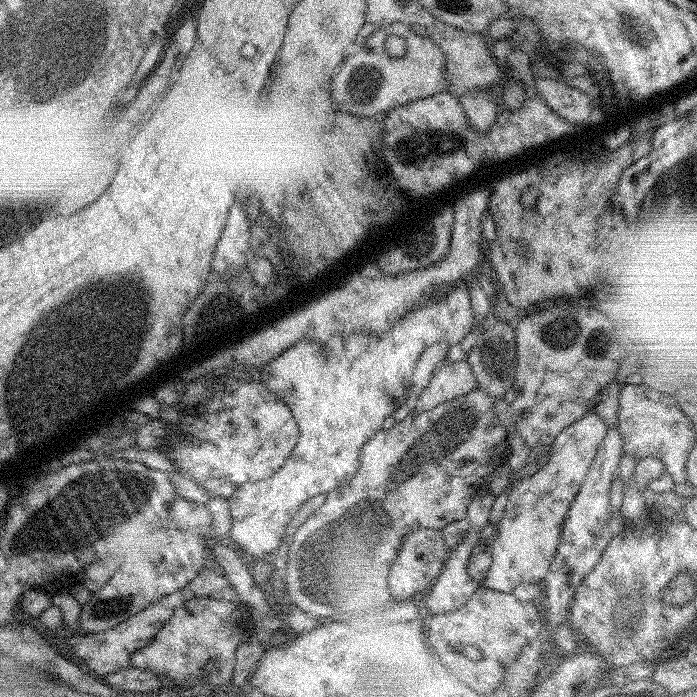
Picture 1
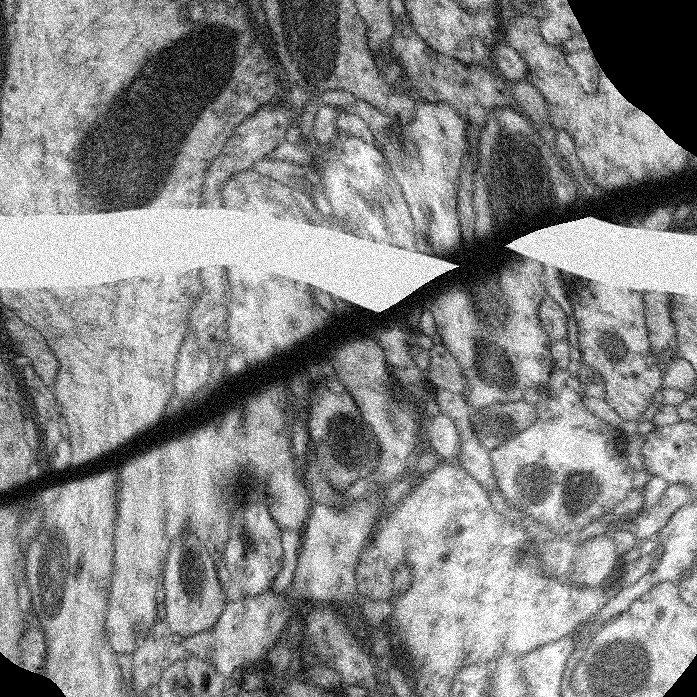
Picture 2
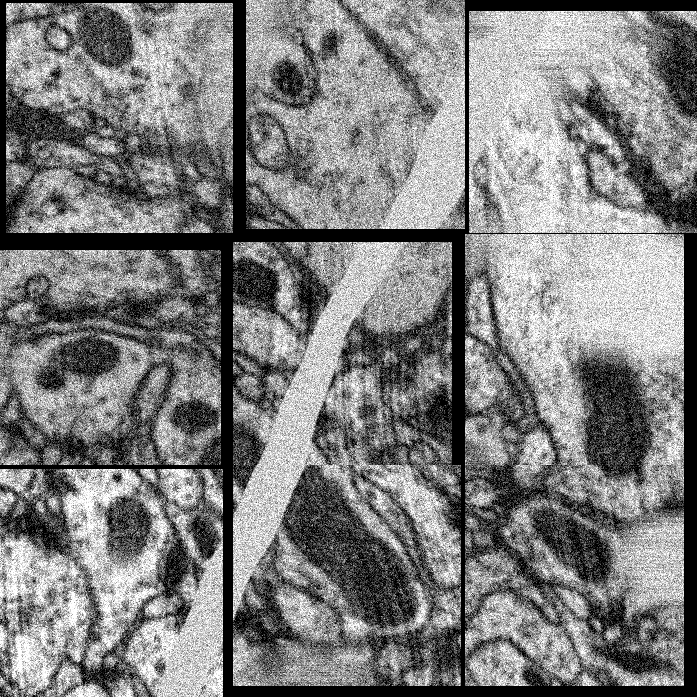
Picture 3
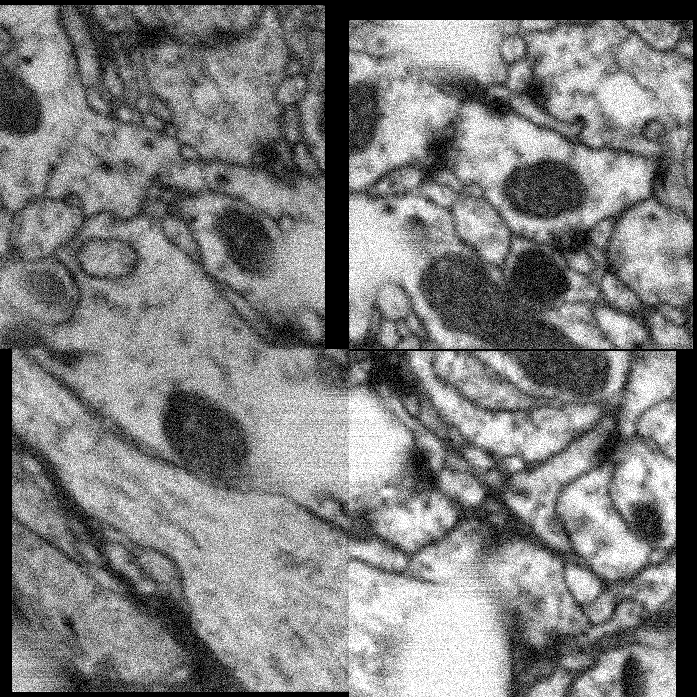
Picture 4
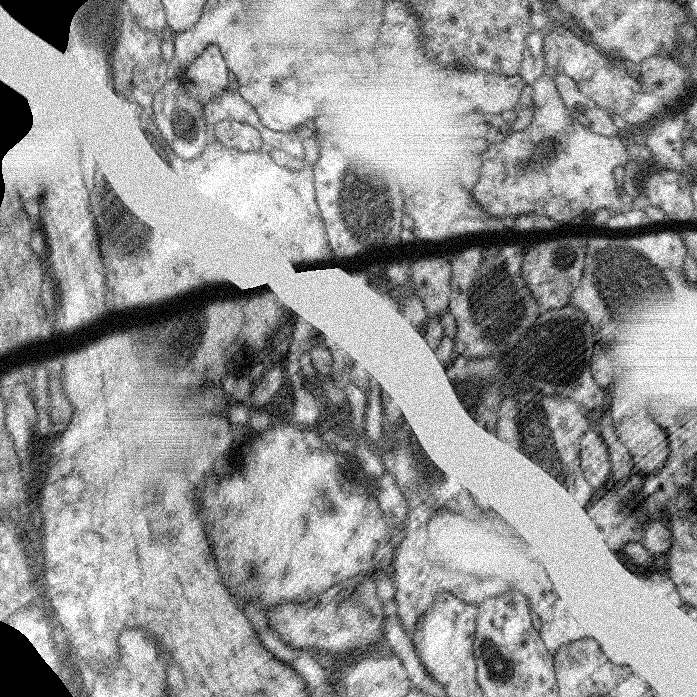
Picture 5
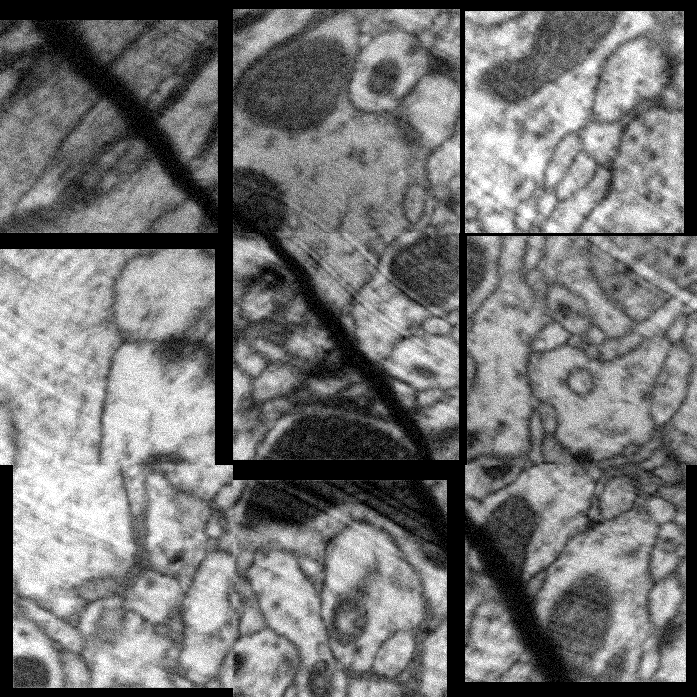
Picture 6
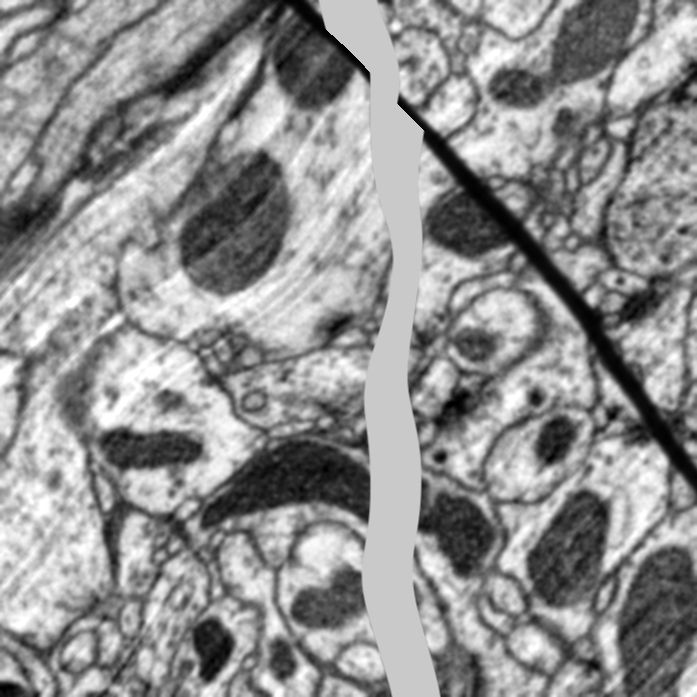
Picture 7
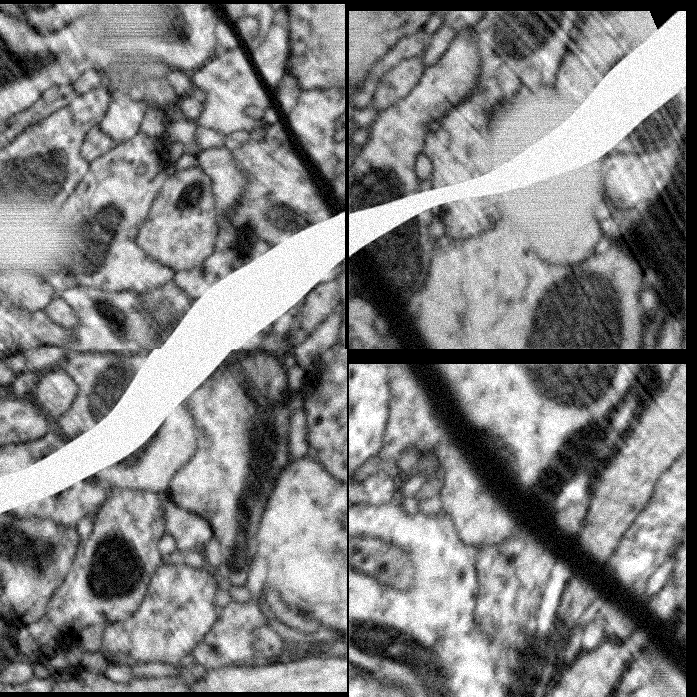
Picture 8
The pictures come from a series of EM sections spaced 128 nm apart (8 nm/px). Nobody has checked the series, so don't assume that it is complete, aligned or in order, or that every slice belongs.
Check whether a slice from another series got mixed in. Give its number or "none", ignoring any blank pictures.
none

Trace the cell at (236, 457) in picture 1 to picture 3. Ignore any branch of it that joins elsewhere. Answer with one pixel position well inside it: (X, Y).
(434, 466)

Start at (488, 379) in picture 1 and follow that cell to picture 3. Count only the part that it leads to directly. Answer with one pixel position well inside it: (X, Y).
(146, 403)

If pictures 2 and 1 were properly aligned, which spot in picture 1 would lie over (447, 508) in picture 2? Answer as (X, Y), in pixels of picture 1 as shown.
(519, 270)

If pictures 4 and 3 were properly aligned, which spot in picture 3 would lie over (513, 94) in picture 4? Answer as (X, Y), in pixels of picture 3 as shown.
(39, 503)

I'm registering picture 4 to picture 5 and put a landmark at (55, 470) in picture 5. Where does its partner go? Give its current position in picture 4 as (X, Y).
(199, 613)

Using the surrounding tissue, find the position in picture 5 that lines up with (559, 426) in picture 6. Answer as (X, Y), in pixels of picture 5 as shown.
(552, 209)

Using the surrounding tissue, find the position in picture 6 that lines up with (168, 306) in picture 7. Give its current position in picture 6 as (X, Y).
(170, 303)

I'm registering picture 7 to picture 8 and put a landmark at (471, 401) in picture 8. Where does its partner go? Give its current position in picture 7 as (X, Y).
(301, 204)

